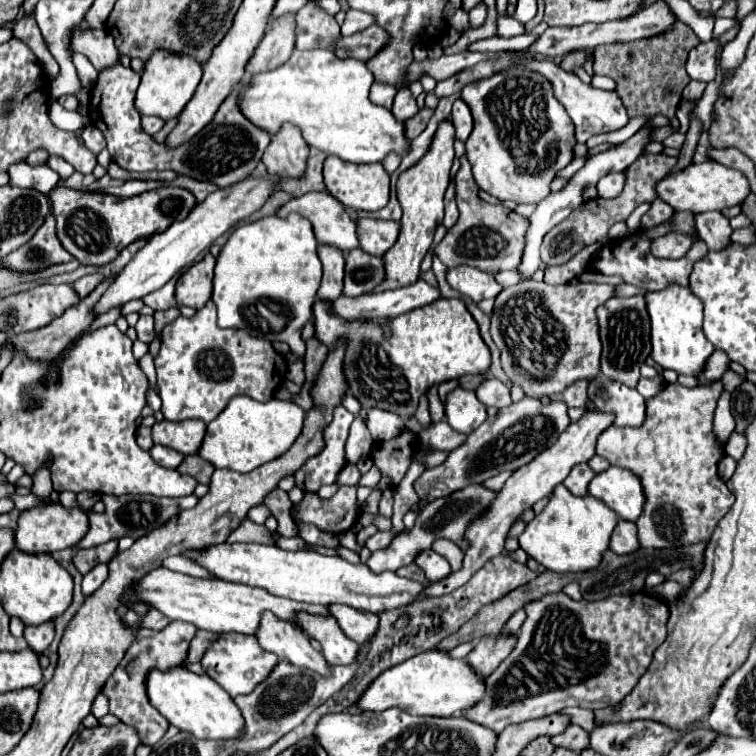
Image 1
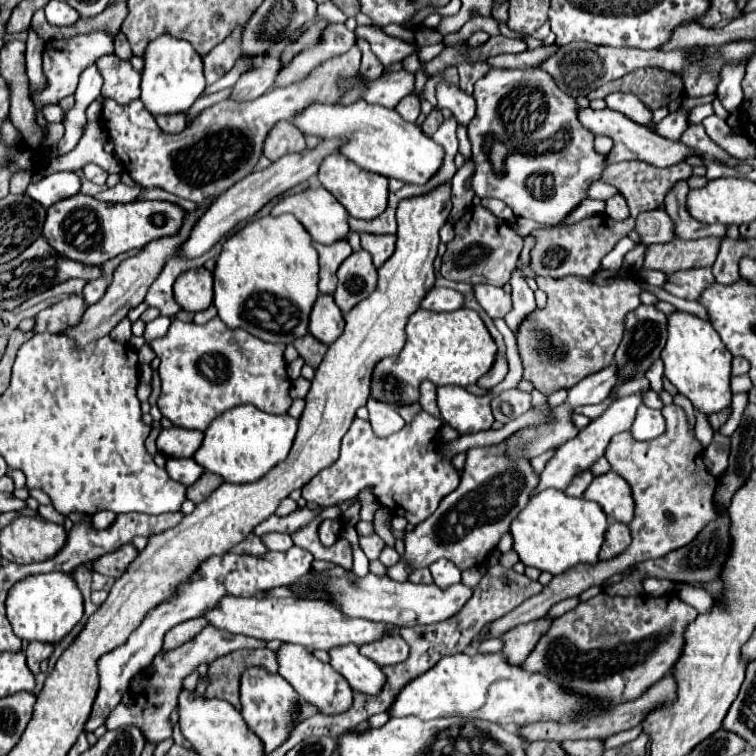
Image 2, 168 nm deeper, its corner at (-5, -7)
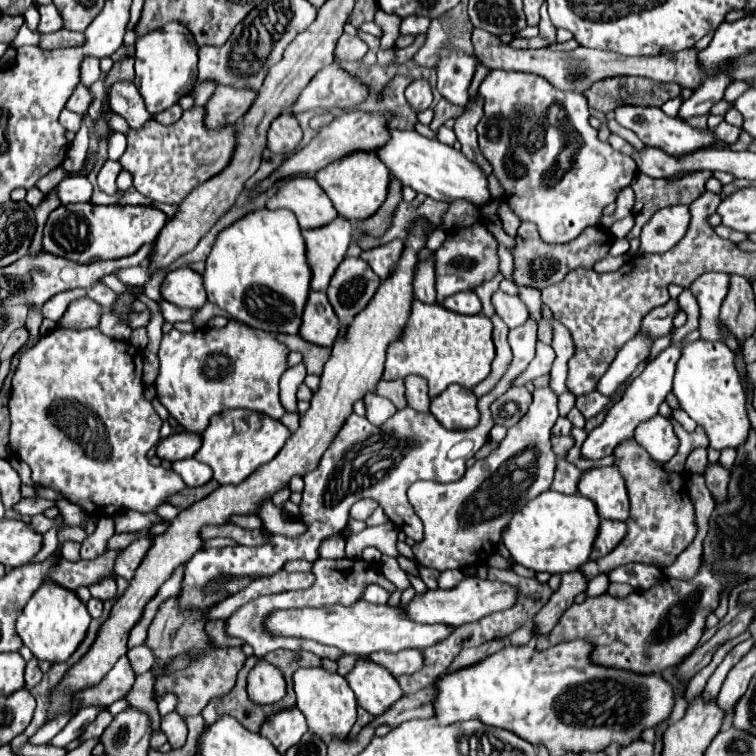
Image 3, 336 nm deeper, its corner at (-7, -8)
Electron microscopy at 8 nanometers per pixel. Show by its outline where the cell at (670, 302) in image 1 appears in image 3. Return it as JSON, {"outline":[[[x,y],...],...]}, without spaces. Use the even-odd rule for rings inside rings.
{"outline":[[[703,338],[699,342],[683,342],[673,380],[673,394],[677,396],[679,406],[705,428],[711,448],[737,448],[745,442],[751,424],[745,412],[745,394],[739,384],[735,356],[727,344],[709,342]]]}

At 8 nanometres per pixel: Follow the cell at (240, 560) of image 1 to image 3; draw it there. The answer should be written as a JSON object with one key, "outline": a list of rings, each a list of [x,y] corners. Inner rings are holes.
{"outline":[[[463,578],[455,588],[451,590],[427,590],[423,594],[415,594],[409,604],[399,602],[399,610],[407,614],[407,618],[421,622],[421,624],[445,624],[445,626],[461,626],[467,622],[475,622],[483,616],[489,616],[493,612],[507,610],[515,604],[515,588],[503,582],[493,580],[479,580],[479,578]]]}

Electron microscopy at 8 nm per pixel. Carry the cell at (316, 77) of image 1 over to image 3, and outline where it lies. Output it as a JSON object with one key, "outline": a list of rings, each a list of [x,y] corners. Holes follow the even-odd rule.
{"outline":[[[389,128],[389,140],[385,142],[385,146],[375,150],[375,154],[387,166],[391,176],[395,176],[403,186],[411,186],[415,192],[427,194],[429,198],[445,202],[465,198],[475,206],[491,200],[491,194],[487,190],[487,176],[473,162],[469,162],[459,150],[441,144],[439,140],[421,136],[415,130]]]}

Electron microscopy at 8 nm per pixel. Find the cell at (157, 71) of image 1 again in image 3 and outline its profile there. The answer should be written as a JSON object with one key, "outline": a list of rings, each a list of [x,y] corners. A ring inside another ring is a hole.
{"outline":[[[167,24],[135,44],[135,86],[139,88],[147,110],[157,116],[157,112],[167,110],[177,104],[181,96],[191,94],[197,78],[197,44],[193,34],[185,32],[183,24]]]}

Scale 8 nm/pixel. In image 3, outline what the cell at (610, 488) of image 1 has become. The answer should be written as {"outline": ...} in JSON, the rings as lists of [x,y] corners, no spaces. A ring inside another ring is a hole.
{"outline":[[[615,466],[593,468],[589,472],[583,472],[579,482],[579,494],[595,502],[601,518],[629,518],[629,498],[625,490],[625,480]]]}

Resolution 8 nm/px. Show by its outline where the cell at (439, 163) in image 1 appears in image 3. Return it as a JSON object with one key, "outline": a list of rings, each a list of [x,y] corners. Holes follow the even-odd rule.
{"outline":[[[419,218],[411,224],[409,234],[405,238],[405,250],[395,264],[395,270],[391,270],[389,278],[385,278],[379,284],[379,290],[375,292],[375,298],[351,320],[345,334],[337,338],[331,350],[331,358],[327,360],[319,390],[311,398],[309,410],[301,416],[301,426],[297,432],[291,434],[275,462],[267,462],[267,466],[259,466],[247,480],[243,480],[237,486],[219,486],[215,492],[211,492],[207,498],[195,502],[191,508],[181,510],[181,514],[169,522],[169,528],[155,536],[147,556],[139,564],[129,588],[123,592],[123,596],[117,598],[117,602],[111,608],[109,618],[101,624],[95,642],[87,650],[87,654],[73,664],[67,674],[57,682],[55,688],[49,692],[49,708],[47,708],[47,722],[59,718],[61,714],[77,714],[75,708],[75,694],[87,686],[99,684],[105,674],[111,670],[111,666],[127,654],[127,638],[131,628],[137,624],[137,620],[143,616],[145,604],[157,594],[157,590],[173,576],[173,572],[191,560],[191,554],[199,552],[203,548],[201,528],[203,526],[223,526],[231,522],[231,516],[237,514],[257,514],[265,500],[271,500],[273,494],[277,494],[281,488],[289,486],[293,476],[305,476],[307,472],[315,470],[319,464],[321,454],[327,450],[327,446],[335,440],[335,434],[343,428],[343,422],[347,416],[353,414],[353,404],[357,400],[363,400],[365,394],[375,392],[377,382],[381,380],[383,368],[385,368],[385,356],[391,342],[399,340],[403,336],[403,330],[407,326],[411,304],[415,300],[413,296],[413,278],[419,264],[419,252],[427,246],[427,238],[433,232],[433,224],[425,218]]]}

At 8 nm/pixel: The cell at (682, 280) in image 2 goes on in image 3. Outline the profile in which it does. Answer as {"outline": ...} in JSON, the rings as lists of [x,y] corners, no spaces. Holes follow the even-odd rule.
{"outline":[[[707,272],[701,274],[691,286],[691,294],[697,298],[701,308],[701,338],[705,340],[723,340],[717,320],[719,320],[719,306],[725,298],[729,288],[729,276],[723,272]]]}

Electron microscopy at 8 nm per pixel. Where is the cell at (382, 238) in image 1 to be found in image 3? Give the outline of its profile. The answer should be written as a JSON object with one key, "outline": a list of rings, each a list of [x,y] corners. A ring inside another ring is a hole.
{"outline":[[[391,240],[383,246],[377,246],[377,248],[371,248],[371,250],[365,250],[361,254],[363,260],[369,262],[369,266],[373,268],[373,272],[385,280],[393,268],[393,264],[399,260],[403,252],[403,240]]]}

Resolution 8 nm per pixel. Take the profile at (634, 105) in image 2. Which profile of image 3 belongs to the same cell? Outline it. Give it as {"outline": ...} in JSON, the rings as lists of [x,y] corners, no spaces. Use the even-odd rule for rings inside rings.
{"outline":[[[619,106],[619,108],[615,108],[615,120],[621,126],[633,130],[643,144],[657,146],[657,148],[661,148],[661,150],[665,150],[665,152],[669,152],[673,156],[683,156],[683,154],[687,154],[691,150],[698,150],[713,145],[716,140],[729,140],[733,144],[739,138],[739,130],[741,130],[741,128],[731,126],[725,120],[713,130],[709,128],[705,131],[697,130],[689,126],[687,122],[683,122],[681,118],[665,116],[661,112],[661,108],[645,108],[645,106]]]}

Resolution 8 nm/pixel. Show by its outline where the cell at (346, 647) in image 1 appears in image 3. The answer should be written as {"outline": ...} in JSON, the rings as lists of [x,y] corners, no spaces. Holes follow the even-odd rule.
{"outline":[[[357,660],[345,676],[349,688],[355,692],[357,702],[373,716],[383,714],[393,702],[403,696],[395,676],[371,660]]]}

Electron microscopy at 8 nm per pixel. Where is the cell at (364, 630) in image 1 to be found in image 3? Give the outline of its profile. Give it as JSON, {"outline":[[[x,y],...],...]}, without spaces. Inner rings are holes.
{"outline":[[[401,650],[399,654],[379,652],[379,654],[371,654],[369,658],[373,662],[377,662],[379,666],[387,668],[393,676],[413,674],[415,670],[419,670],[419,666],[423,666],[423,654],[421,654],[421,650]]]}

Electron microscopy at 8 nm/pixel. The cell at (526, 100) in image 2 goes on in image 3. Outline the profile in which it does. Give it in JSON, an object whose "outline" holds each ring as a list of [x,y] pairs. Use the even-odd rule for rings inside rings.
{"outline":[[[491,70],[479,86],[479,96],[483,98],[483,118],[477,124],[479,148],[493,166],[493,174],[505,190],[507,204],[519,216],[519,220],[537,224],[541,238],[555,244],[569,242],[577,238],[583,228],[599,224],[601,210],[615,200],[621,188],[629,186],[637,166],[633,158],[627,158],[625,154],[613,150],[611,144],[603,144],[597,138],[597,130],[589,124],[587,98],[583,94],[557,90],[537,74],[513,74],[505,70]],[[555,104],[561,108],[559,126],[545,128],[545,138],[529,138],[529,134],[547,118],[549,108]],[[567,146],[571,150],[569,168],[553,168],[559,160],[559,152]]]}

